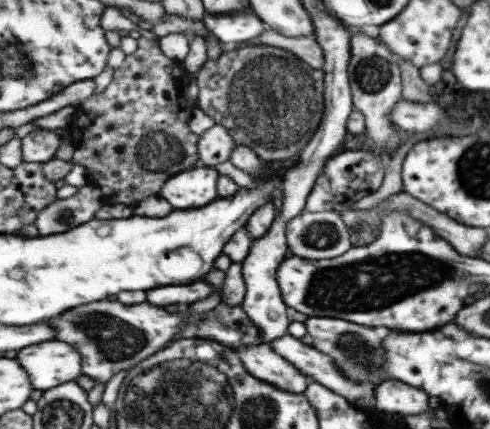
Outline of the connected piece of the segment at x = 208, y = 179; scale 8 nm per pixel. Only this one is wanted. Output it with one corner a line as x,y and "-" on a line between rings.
210,166
192,168
182,172
182,175
170,179
164,187
162,195
176,209
194,209
206,207
221,197
218,191
218,181
221,173

